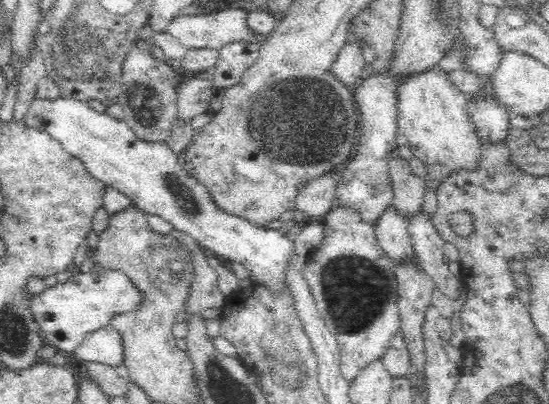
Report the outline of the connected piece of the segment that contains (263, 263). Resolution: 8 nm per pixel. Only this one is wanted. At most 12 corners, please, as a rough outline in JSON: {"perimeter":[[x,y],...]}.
{"perimeter":[[76,100],[21,122],[253,283],[286,286],[280,229],[220,208],[165,143]]}

